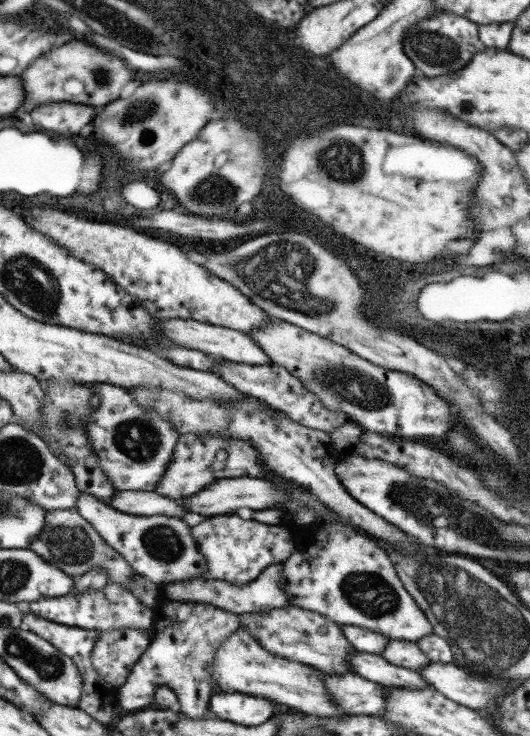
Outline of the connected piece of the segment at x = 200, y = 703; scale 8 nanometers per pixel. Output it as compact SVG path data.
M158 585L155 605L150 608L153 639L131 667L125 682L117 687L117 702L125 713L136 712L153 702L154 690L164 684L177 697L177 714L183 714L185 718L199 718L205 712L209 714L208 700L216 691L208 666L212 663L215 649L240 626L239 618L234 613L205 603L165 600L164 592L163 586Z

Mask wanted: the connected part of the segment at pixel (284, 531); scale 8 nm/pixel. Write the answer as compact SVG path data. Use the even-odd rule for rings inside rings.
M213 515L190 528L196 549L204 556L206 570L201 580L223 580L241 588L252 583L269 565L282 563L294 551L294 530L281 524L261 524L253 519L242 520L233 516Z

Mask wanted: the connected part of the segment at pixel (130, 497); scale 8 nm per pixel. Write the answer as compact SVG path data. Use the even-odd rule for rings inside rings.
M117 491L105 503L117 512L133 516L163 515L183 519L186 513L183 506L179 506L175 500L169 500L166 496L151 491Z

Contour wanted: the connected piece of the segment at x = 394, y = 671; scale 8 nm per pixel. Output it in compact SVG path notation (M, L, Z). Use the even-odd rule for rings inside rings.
M353 650L349 664L351 664L351 670L355 674L359 674L361 678L365 678L369 682L377 682L383 686L409 687L412 689L429 687L429 684L423 682L417 671L391 666L389 662L385 662L381 656L375 656L375 654L365 654L365 652Z

